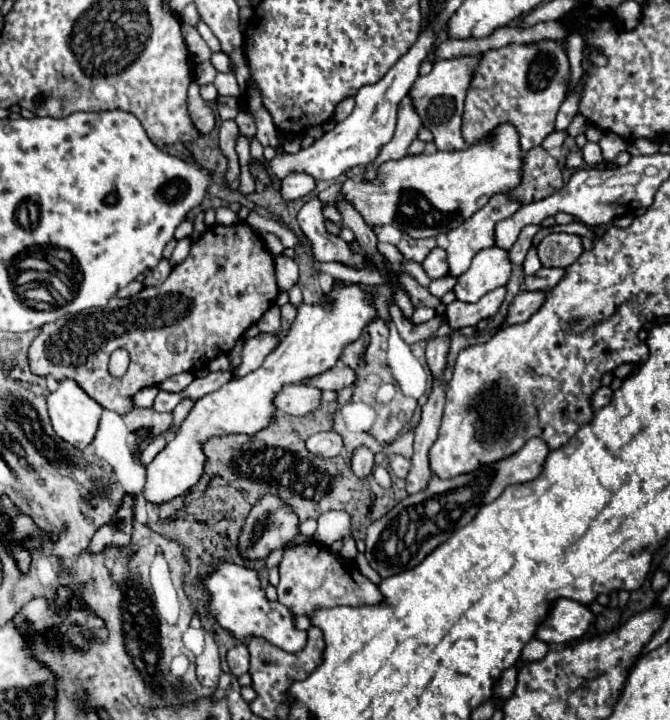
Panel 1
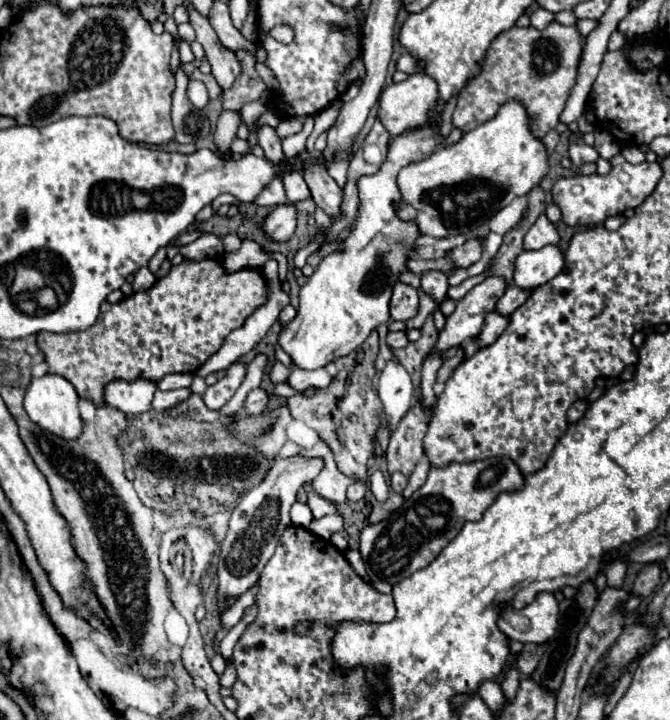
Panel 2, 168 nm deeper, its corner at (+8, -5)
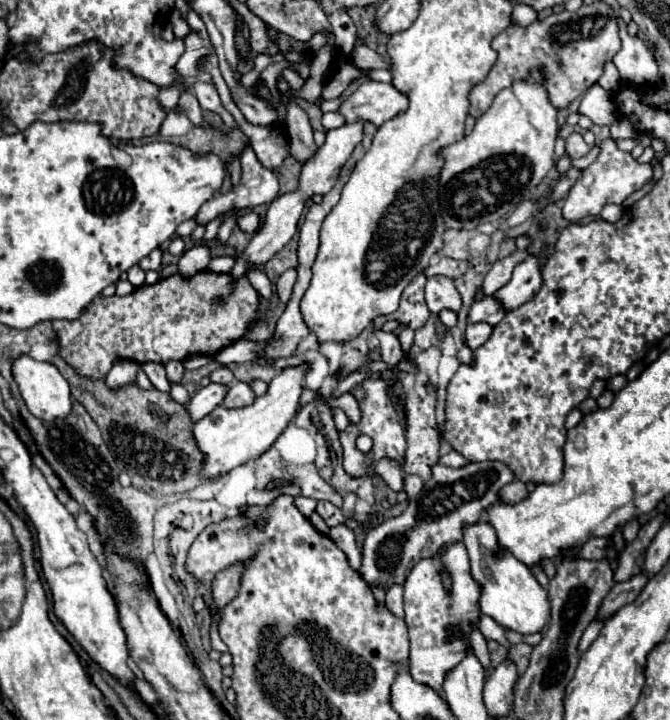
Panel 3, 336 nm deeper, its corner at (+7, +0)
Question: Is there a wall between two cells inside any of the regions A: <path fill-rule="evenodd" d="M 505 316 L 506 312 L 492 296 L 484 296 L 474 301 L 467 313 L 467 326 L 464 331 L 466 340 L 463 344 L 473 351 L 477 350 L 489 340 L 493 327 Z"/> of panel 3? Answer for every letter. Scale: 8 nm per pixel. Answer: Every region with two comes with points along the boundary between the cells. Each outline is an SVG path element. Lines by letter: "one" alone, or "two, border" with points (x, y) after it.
A: two, border (467, 325), (483, 321), (492, 327)

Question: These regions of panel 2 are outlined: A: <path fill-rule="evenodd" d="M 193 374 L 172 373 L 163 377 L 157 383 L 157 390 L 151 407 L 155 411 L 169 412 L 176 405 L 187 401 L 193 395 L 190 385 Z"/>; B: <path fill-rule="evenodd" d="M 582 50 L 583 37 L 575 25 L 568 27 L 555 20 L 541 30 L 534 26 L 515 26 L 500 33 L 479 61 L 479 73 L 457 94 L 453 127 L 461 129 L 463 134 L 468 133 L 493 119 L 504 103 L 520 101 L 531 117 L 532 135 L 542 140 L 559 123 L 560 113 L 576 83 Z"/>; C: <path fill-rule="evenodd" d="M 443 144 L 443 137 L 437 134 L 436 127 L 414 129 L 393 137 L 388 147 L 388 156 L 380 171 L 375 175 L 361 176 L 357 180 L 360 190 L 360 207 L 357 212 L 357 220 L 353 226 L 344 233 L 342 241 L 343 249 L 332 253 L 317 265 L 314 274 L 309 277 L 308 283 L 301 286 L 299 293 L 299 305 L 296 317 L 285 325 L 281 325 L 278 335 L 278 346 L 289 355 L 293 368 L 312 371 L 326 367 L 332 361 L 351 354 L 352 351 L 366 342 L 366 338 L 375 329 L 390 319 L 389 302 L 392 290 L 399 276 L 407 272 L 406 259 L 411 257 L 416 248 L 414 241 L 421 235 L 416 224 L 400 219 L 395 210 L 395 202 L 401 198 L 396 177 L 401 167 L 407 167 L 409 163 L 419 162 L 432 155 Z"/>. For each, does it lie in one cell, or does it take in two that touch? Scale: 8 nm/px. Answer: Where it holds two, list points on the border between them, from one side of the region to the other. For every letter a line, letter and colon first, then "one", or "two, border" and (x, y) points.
A: two, border (189, 388), (180, 387), (170, 390), (157, 390)
B: one
C: one

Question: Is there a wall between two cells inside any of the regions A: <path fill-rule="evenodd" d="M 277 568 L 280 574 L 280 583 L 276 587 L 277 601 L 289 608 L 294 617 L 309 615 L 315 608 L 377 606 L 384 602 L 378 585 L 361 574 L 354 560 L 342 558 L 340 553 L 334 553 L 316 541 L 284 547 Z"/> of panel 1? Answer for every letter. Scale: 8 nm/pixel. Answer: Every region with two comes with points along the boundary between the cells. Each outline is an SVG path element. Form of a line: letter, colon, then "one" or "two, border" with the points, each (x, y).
A: one

